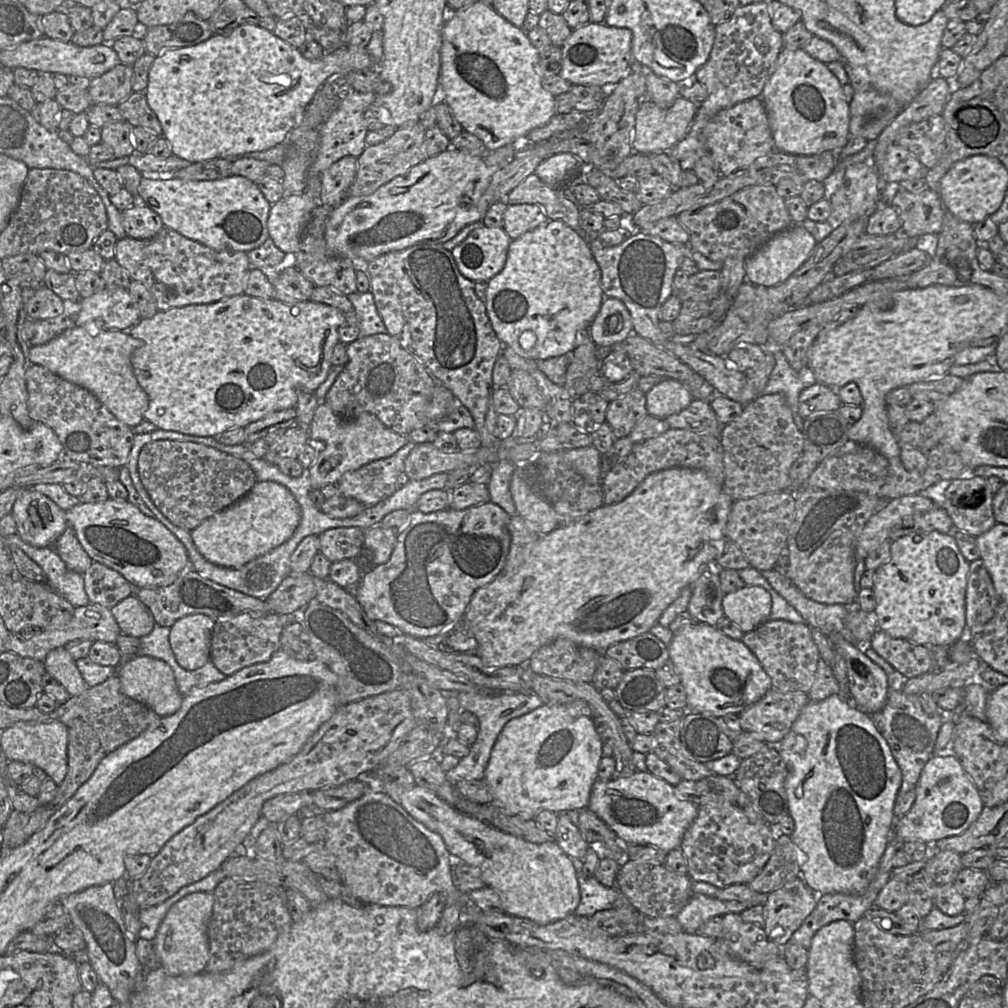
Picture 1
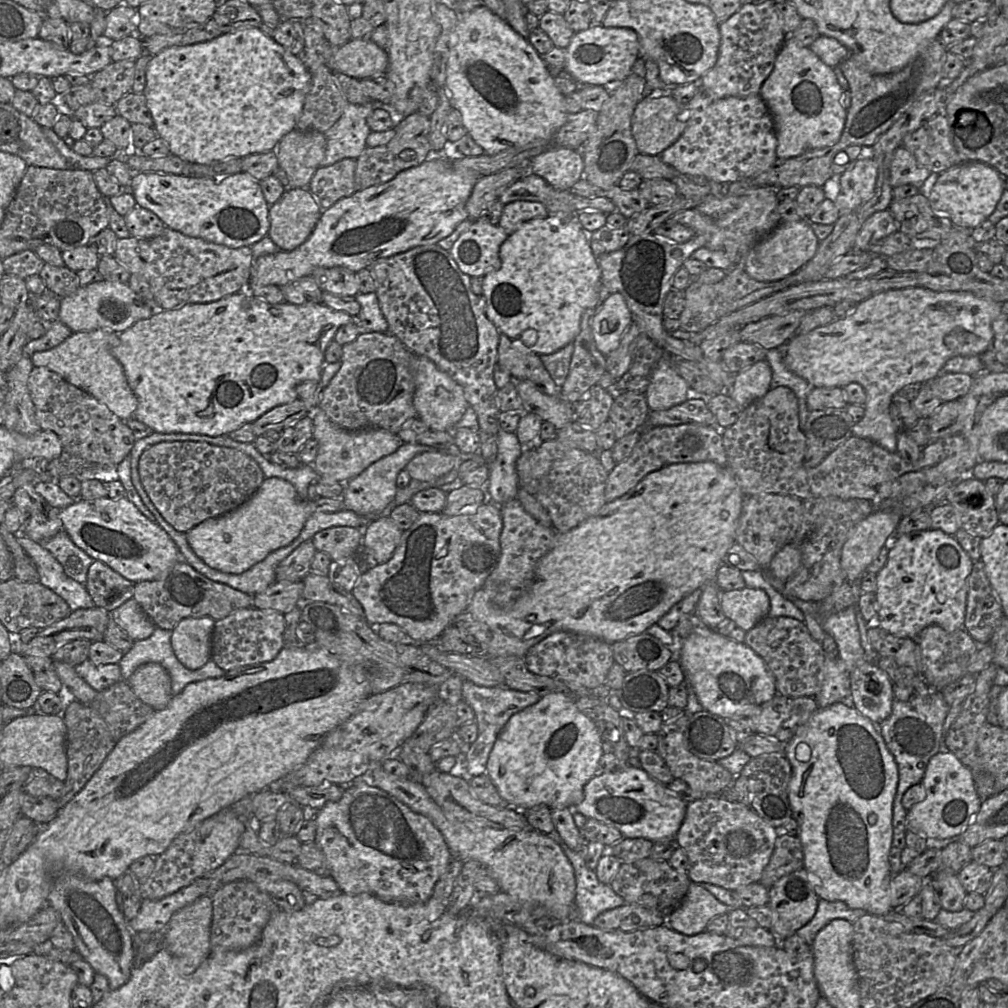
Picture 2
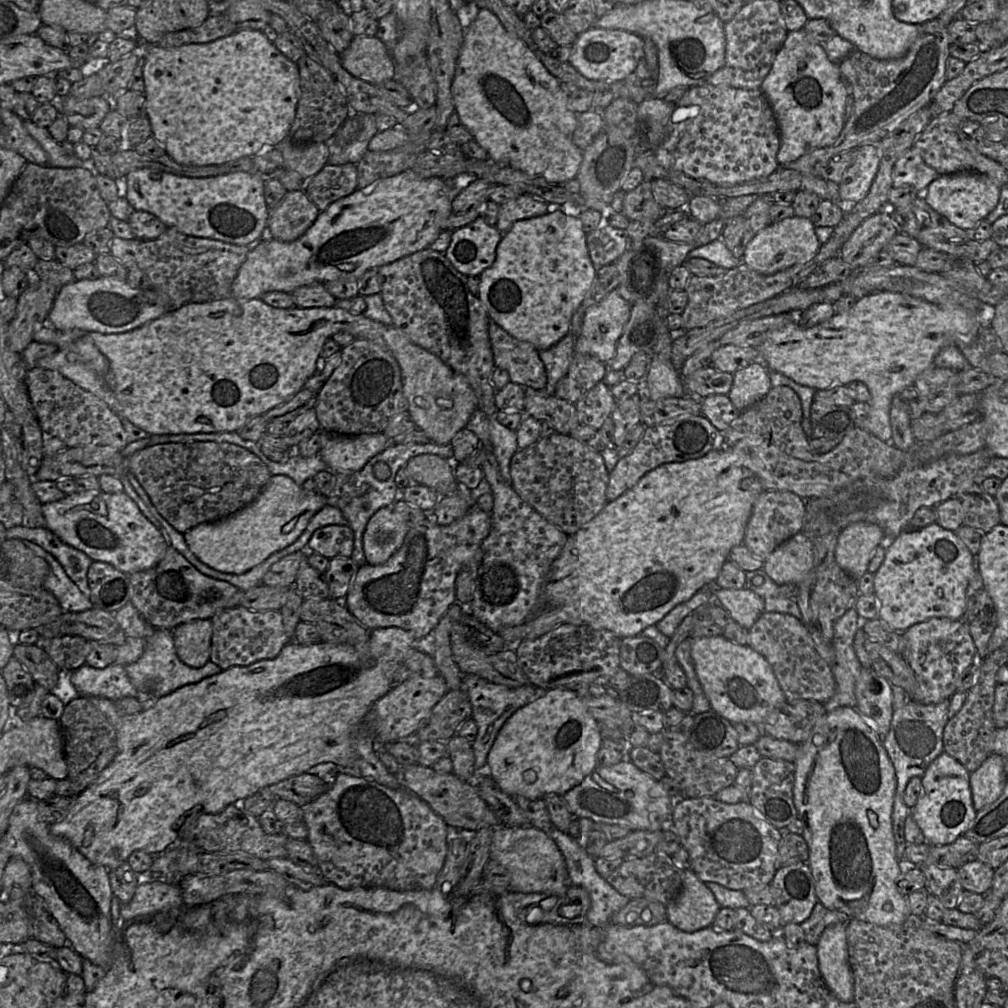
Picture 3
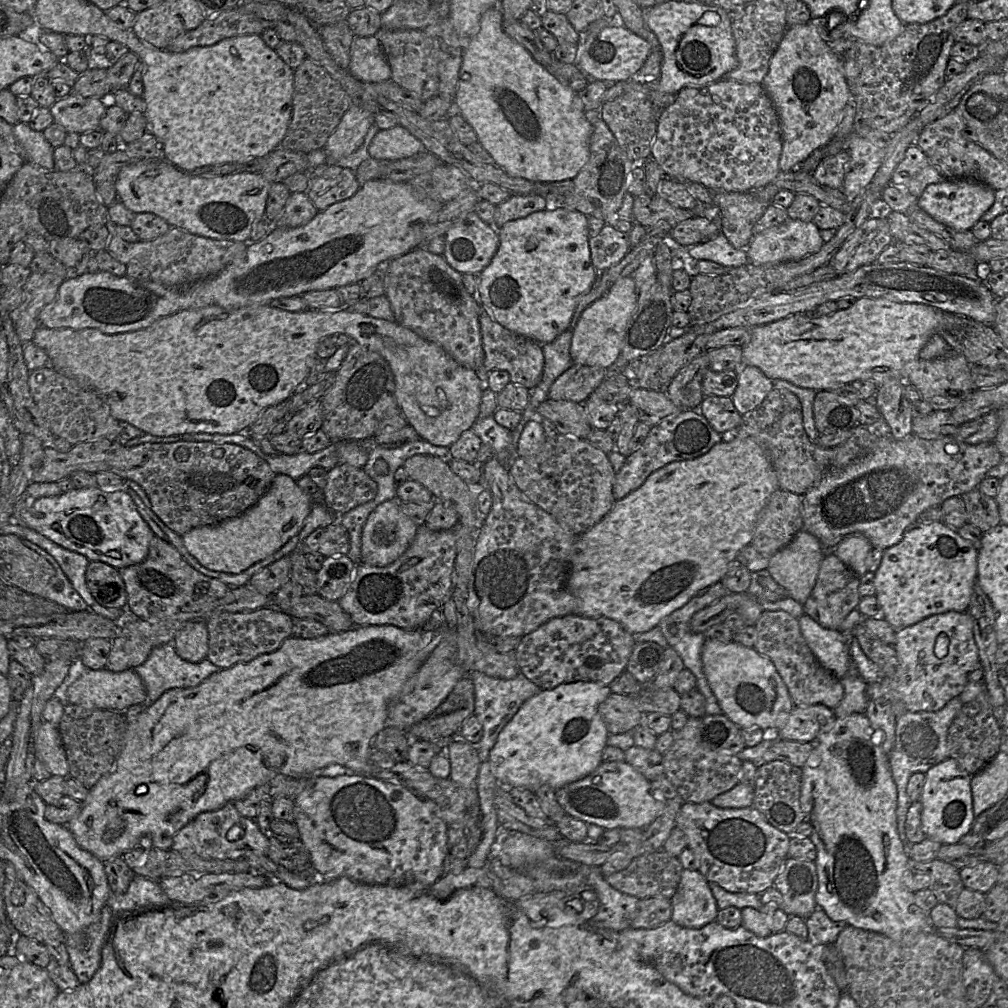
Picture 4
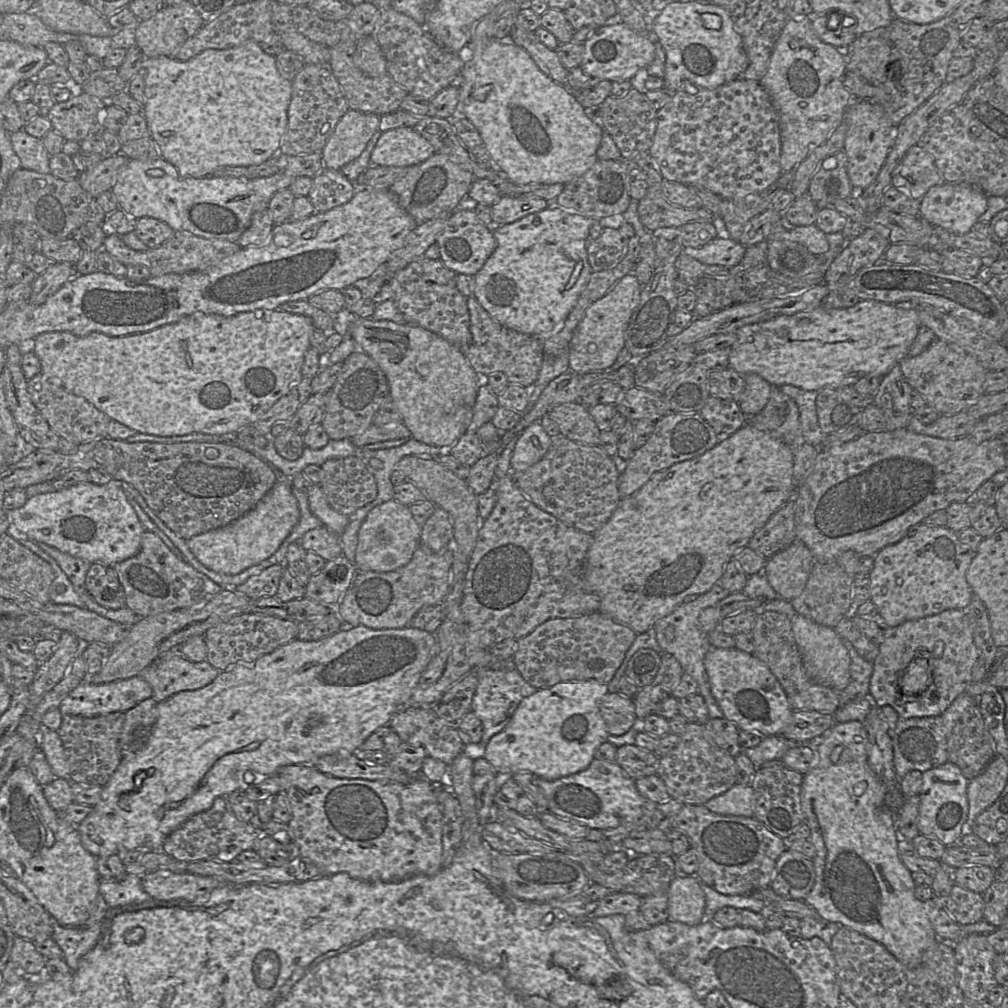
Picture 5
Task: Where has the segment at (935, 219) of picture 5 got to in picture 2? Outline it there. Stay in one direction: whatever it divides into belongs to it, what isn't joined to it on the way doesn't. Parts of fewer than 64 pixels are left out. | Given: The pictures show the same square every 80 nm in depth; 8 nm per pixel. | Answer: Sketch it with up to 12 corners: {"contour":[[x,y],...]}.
{"contour":[[988,164],[940,173],[927,198],[953,226],[995,210],[1004,179]]}

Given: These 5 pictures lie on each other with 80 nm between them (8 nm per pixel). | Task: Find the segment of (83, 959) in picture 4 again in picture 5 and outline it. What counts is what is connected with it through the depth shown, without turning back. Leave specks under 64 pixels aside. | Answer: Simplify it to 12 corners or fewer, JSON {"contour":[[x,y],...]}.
{"contour":[[50,915],[53,940],[75,971],[94,948],[103,919],[89,928],[60,925]]}

